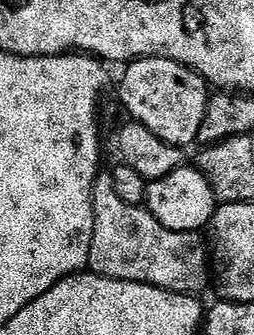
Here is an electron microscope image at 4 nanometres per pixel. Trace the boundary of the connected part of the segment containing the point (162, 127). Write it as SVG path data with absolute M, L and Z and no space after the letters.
M144 56L141 60L129 61L125 68L126 73L122 76L122 104L130 115L127 117L135 124L148 126L148 130L152 130L156 138L164 138L164 142L179 146L187 146L186 144L190 143L193 145L198 138L200 122L204 122L204 110L208 99L206 81L191 68L185 68L182 64L164 58Z

